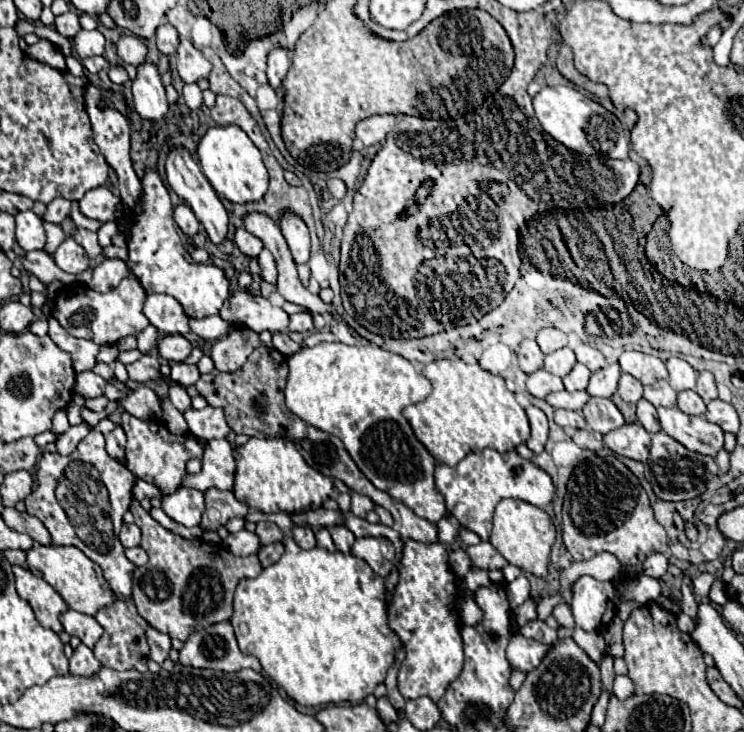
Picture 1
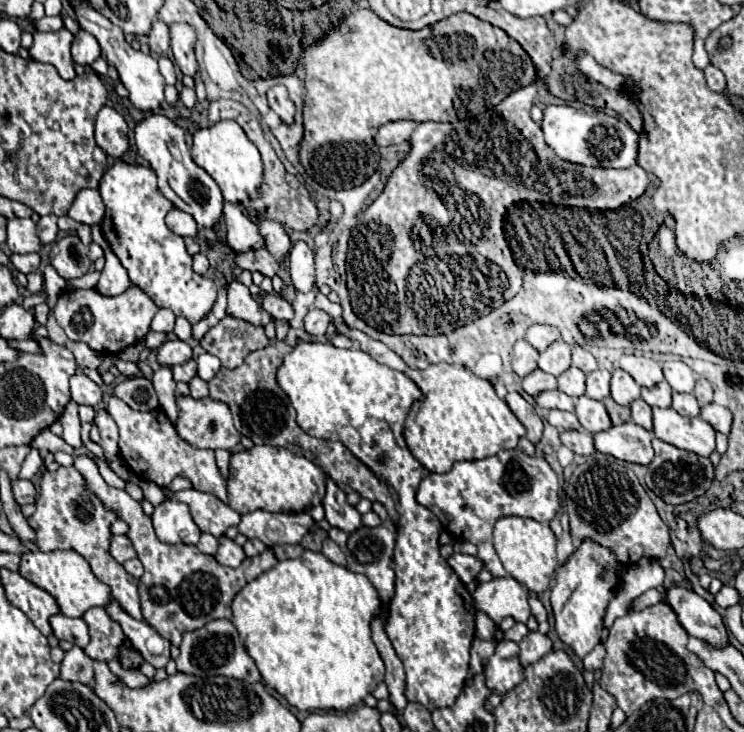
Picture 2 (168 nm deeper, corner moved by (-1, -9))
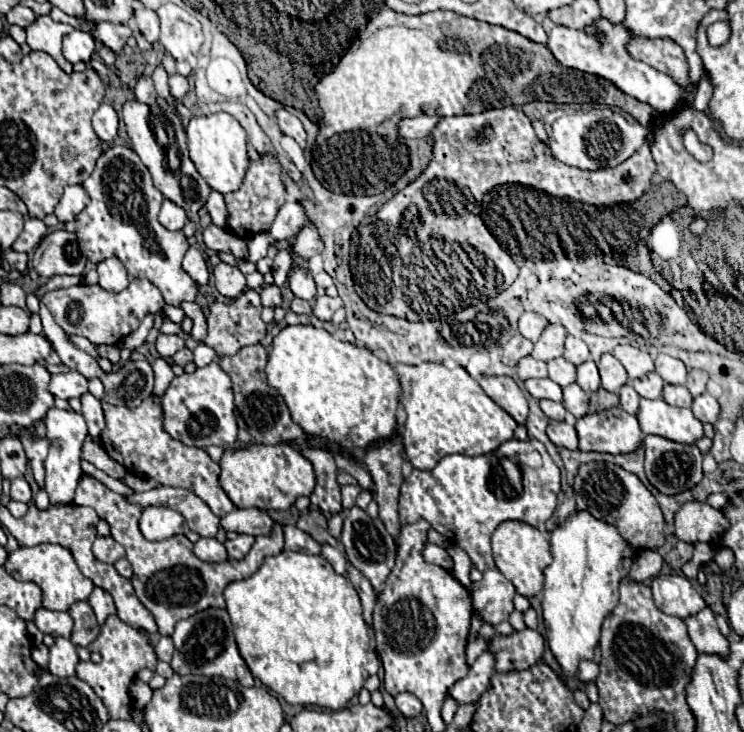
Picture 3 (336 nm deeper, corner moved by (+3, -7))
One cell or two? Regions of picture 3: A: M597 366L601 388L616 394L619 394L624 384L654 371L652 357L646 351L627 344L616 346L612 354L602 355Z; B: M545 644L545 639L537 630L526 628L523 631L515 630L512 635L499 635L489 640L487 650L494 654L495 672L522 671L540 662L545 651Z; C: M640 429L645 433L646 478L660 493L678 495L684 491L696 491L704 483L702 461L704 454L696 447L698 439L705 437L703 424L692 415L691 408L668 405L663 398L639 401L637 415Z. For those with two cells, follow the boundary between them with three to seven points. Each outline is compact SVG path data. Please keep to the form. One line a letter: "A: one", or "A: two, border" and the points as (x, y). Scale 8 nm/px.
A: two, border (610, 354), (621, 364), (630, 380)
B: one
C: two, border (645, 435), (657, 434), (677, 442), (694, 445)

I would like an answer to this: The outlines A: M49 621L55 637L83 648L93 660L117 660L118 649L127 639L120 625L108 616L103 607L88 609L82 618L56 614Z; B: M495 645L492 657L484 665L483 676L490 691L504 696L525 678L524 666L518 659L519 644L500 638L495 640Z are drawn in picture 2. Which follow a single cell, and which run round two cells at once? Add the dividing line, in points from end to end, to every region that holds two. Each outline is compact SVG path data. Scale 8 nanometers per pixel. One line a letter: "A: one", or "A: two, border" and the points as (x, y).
A: two, border (80, 618), (87, 626), (88, 632), (88, 642), (83, 648)
B: one

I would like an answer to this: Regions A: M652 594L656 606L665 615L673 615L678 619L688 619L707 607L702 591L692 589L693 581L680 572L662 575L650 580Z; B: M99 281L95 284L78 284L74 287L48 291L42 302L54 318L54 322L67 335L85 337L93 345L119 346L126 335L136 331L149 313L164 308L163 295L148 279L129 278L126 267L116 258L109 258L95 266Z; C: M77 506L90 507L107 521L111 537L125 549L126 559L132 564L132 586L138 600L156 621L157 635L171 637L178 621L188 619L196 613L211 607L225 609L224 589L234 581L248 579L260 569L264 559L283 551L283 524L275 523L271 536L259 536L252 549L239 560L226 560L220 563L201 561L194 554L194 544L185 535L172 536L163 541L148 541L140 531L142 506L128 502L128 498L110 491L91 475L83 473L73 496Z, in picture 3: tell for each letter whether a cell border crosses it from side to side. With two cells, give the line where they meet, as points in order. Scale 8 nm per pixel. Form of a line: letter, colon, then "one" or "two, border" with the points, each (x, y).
A: one
B: two, border (130, 279), (128, 284), (117, 292), (103, 288), (98, 282)
C: one

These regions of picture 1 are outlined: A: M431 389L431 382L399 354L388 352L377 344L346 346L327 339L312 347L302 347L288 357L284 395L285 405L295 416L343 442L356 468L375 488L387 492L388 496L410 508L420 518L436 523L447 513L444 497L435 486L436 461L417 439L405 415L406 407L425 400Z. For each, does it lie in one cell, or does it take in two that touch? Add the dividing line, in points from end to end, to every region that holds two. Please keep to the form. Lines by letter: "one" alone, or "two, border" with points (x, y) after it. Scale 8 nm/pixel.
A: one

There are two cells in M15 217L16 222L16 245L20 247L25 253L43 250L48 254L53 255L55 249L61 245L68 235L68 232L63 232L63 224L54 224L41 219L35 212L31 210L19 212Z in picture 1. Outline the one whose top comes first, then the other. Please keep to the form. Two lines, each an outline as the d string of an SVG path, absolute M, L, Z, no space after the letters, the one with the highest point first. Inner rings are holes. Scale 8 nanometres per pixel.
M31 210L19 212L15 217L16 245L25 253L45 251L47 235L44 229L44 220Z
M44 221L44 229L47 235L46 248L44 252L53 255L55 249L61 245L68 235L68 232L63 232L63 224L54 224L53 222Z

